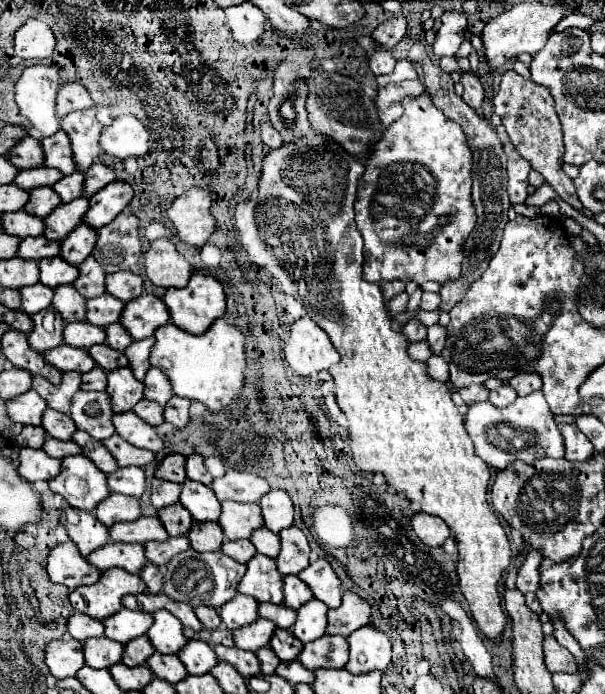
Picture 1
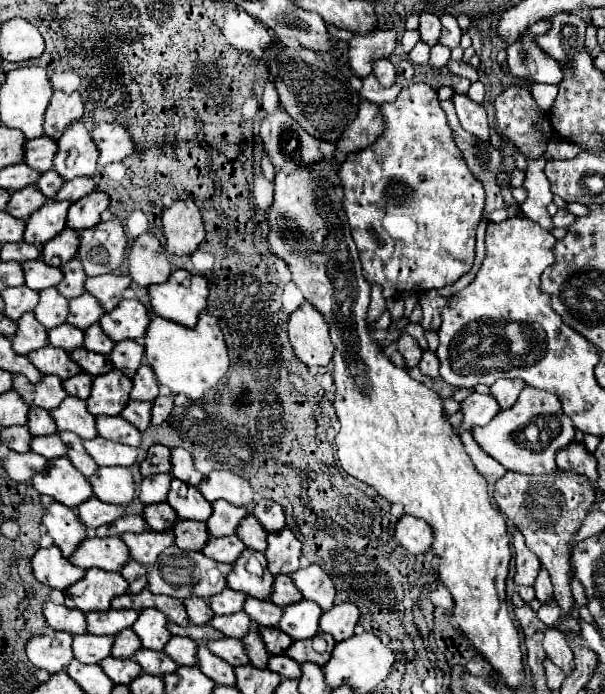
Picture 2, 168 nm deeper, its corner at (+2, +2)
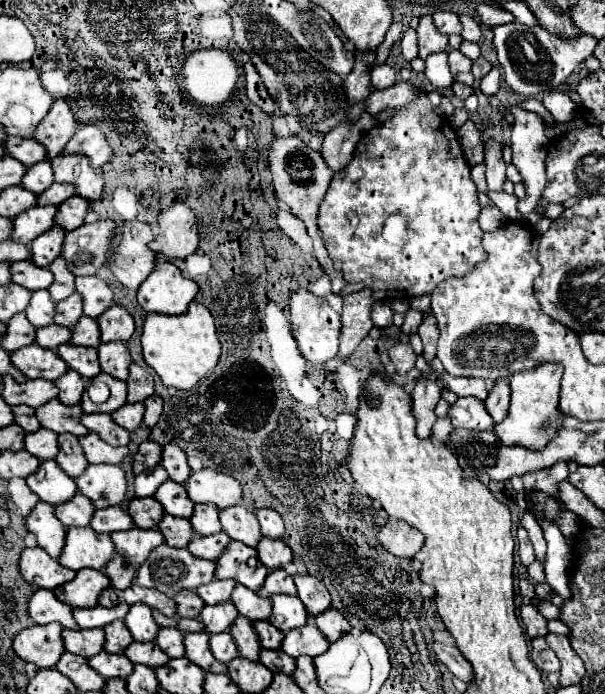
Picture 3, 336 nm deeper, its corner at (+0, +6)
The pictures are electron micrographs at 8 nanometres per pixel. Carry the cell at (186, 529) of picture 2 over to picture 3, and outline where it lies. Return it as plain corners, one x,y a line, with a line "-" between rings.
165,515
157,527
163,533
165,543
169,547
187,547
189,541
193,539
193,527
189,525
187,519
177,519
173,515

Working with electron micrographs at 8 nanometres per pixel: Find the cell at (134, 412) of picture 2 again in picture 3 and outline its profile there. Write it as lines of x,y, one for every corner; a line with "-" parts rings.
127,403
121,409
117,409
111,417
121,427
125,427
129,431
135,431
143,423
143,415
145,415
145,405
143,403

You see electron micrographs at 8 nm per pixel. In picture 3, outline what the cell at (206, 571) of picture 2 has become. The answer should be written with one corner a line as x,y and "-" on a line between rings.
159,545
157,549
151,551
151,555
145,559
143,565
139,565
137,569
137,577
135,583
141,587
151,587
157,589
169,597
173,597
175,593
183,591
183,589
197,589
199,585
205,585
209,581
215,579
215,561
207,561
207,559
199,559
193,557
187,549
173,549
169,545

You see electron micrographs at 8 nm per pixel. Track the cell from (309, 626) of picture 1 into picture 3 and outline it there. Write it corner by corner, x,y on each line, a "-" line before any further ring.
273,595
271,601
273,601
273,615
269,617
269,623
273,623
283,633
309,623
311,615
305,609
305,605
301,605
299,597

